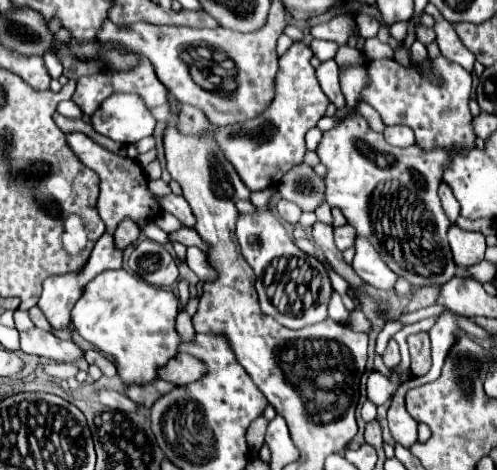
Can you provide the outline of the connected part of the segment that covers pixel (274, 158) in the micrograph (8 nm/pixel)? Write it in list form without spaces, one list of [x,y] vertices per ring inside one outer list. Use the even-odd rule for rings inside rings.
[[[294,43],[288,49],[288,53],[280,59],[280,71],[276,77],[276,97],[270,109],[266,109],[266,113],[262,113],[260,117],[242,125],[230,125],[228,129],[220,129],[212,125],[204,117],[204,113],[198,113],[198,109],[182,105],[180,129],[184,129],[184,133],[204,133],[204,129],[216,129],[216,141],[220,149],[226,153],[226,157],[236,167],[250,191],[276,187],[280,177],[288,169],[304,161],[304,135],[324,117],[326,107],[330,103],[328,97],[324,97],[324,91],[320,89],[314,67],[310,65],[312,55],[314,53],[310,45],[306,43]]]

